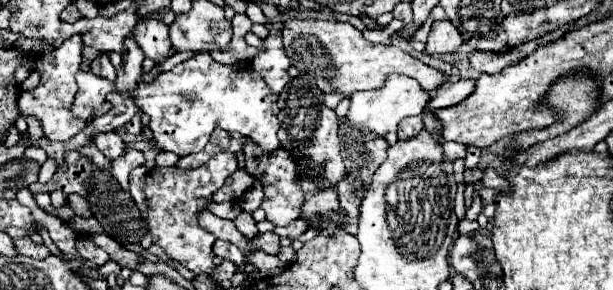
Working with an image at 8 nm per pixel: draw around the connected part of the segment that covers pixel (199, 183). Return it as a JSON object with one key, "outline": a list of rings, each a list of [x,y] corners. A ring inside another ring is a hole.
{"outline":[[[218,153],[198,169],[178,167],[154,167],[146,177],[144,195],[148,199],[148,227],[152,241],[164,249],[164,253],[178,261],[182,267],[194,273],[208,273],[216,269],[212,245],[216,237],[198,225],[198,213],[208,209],[212,195],[224,185],[224,181],[238,169],[238,157],[234,153]]]}

